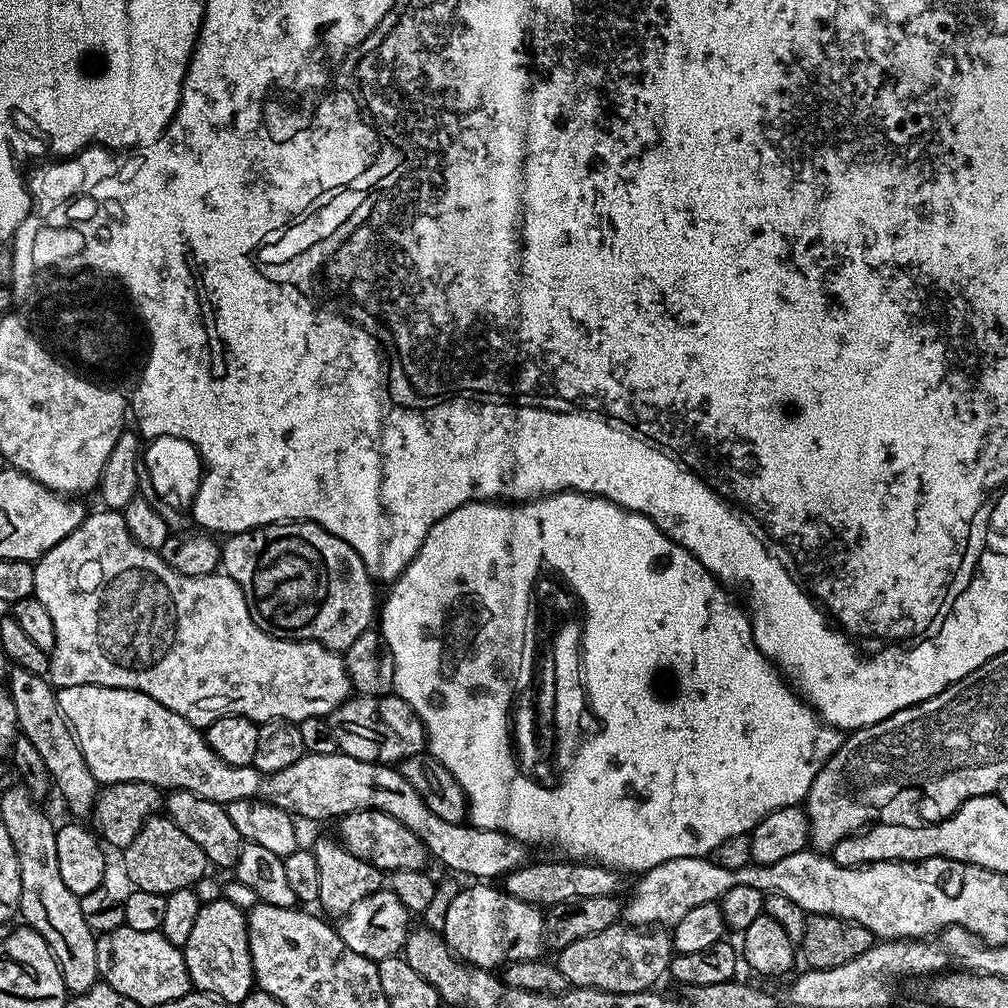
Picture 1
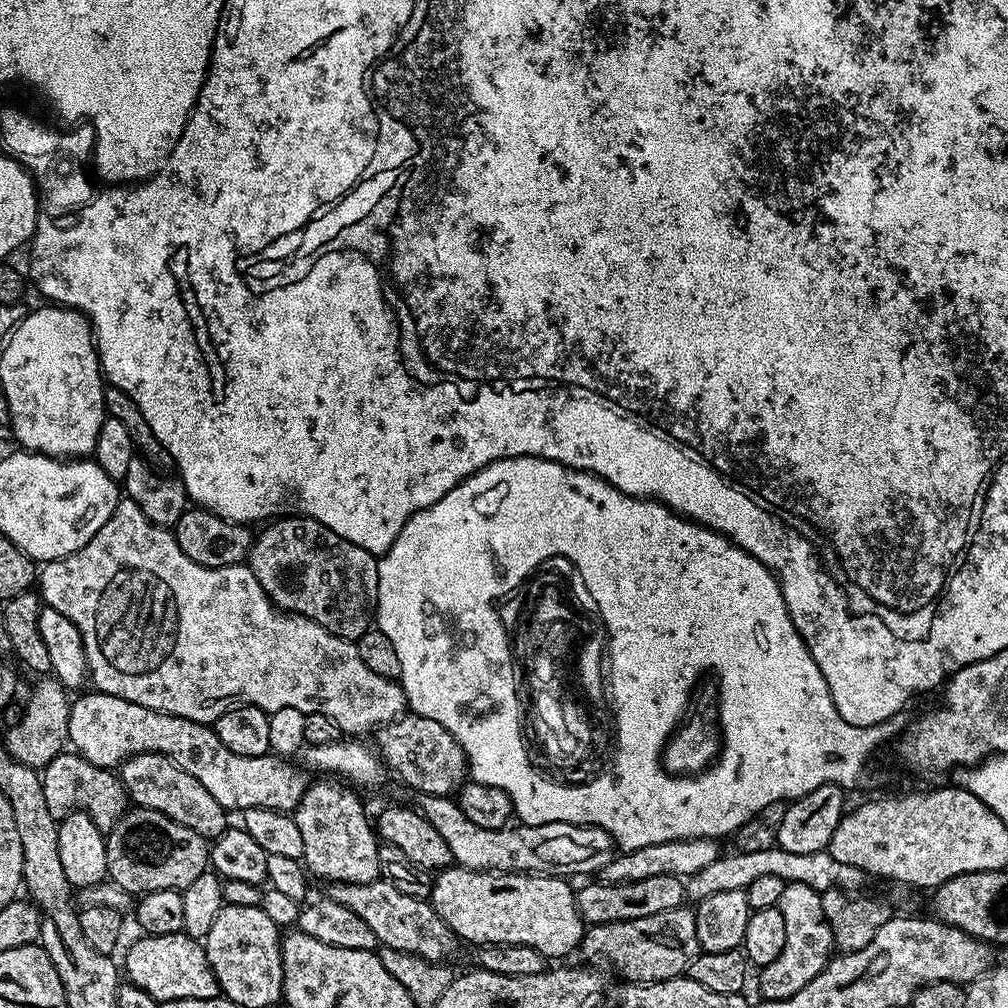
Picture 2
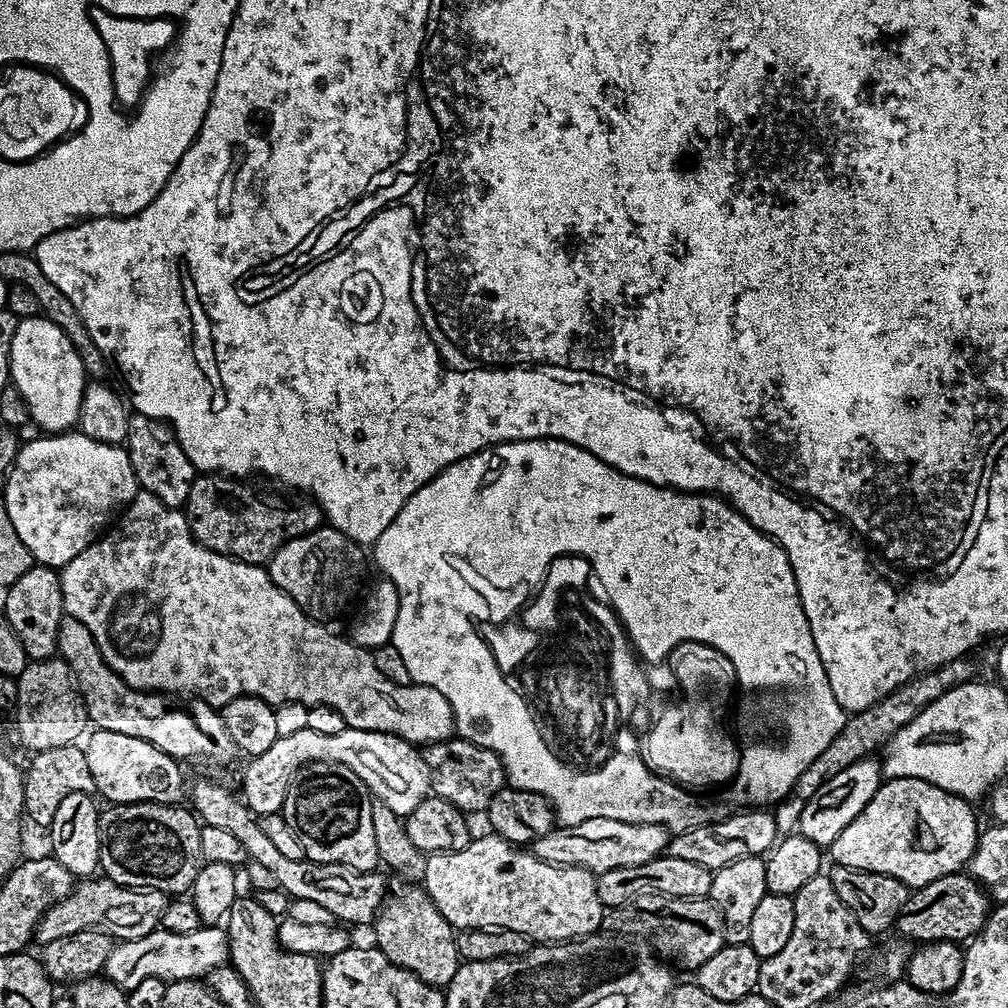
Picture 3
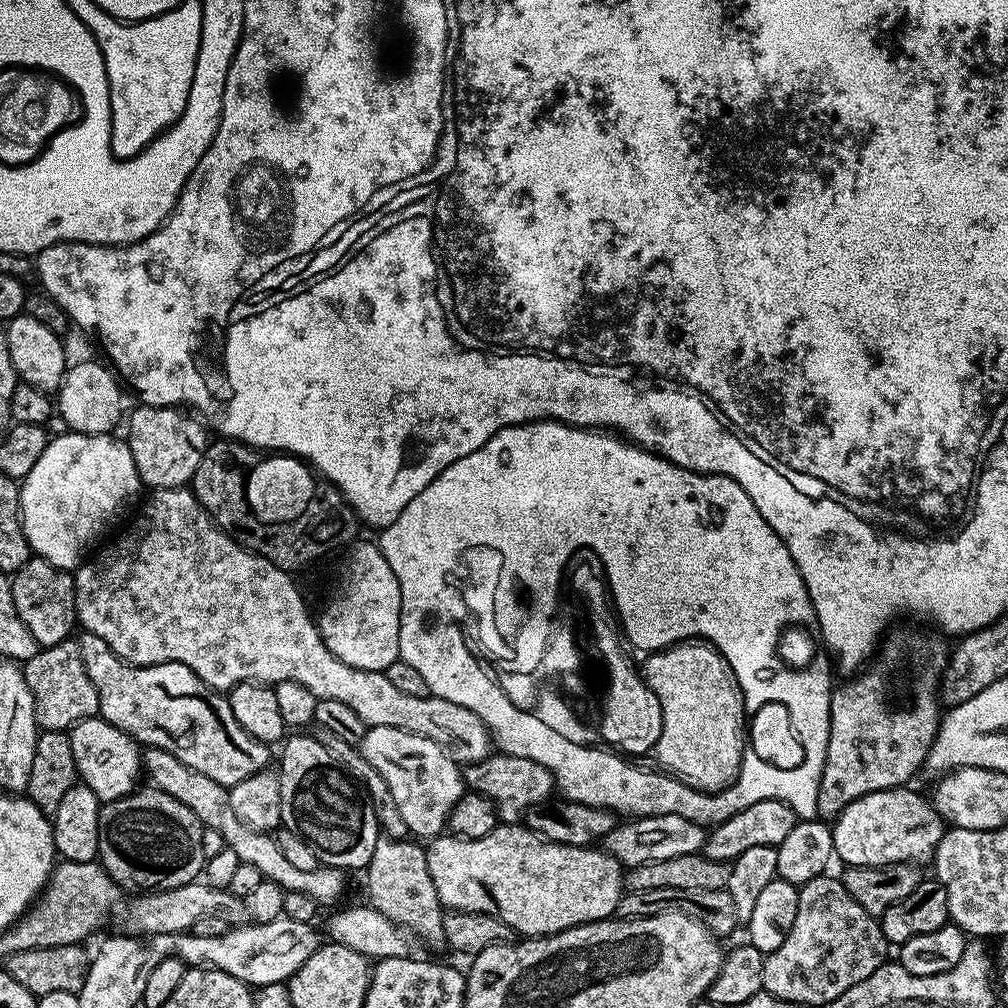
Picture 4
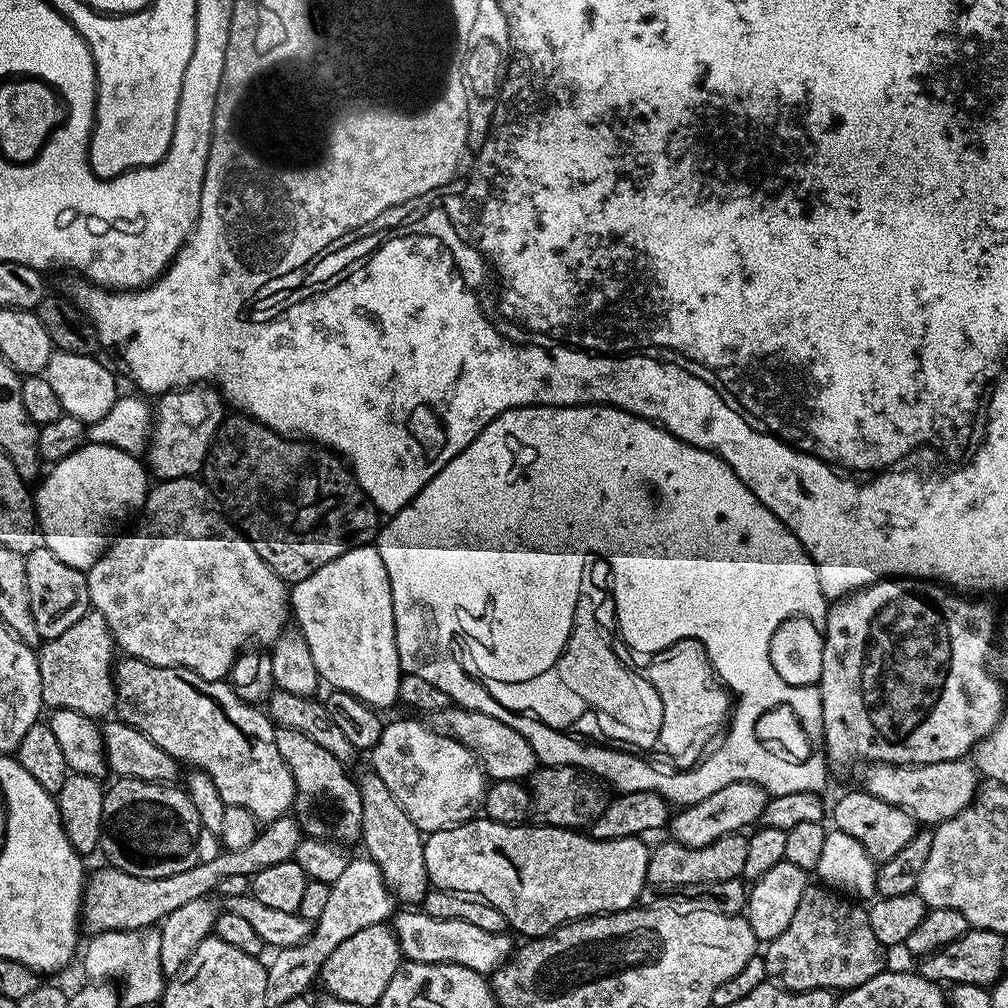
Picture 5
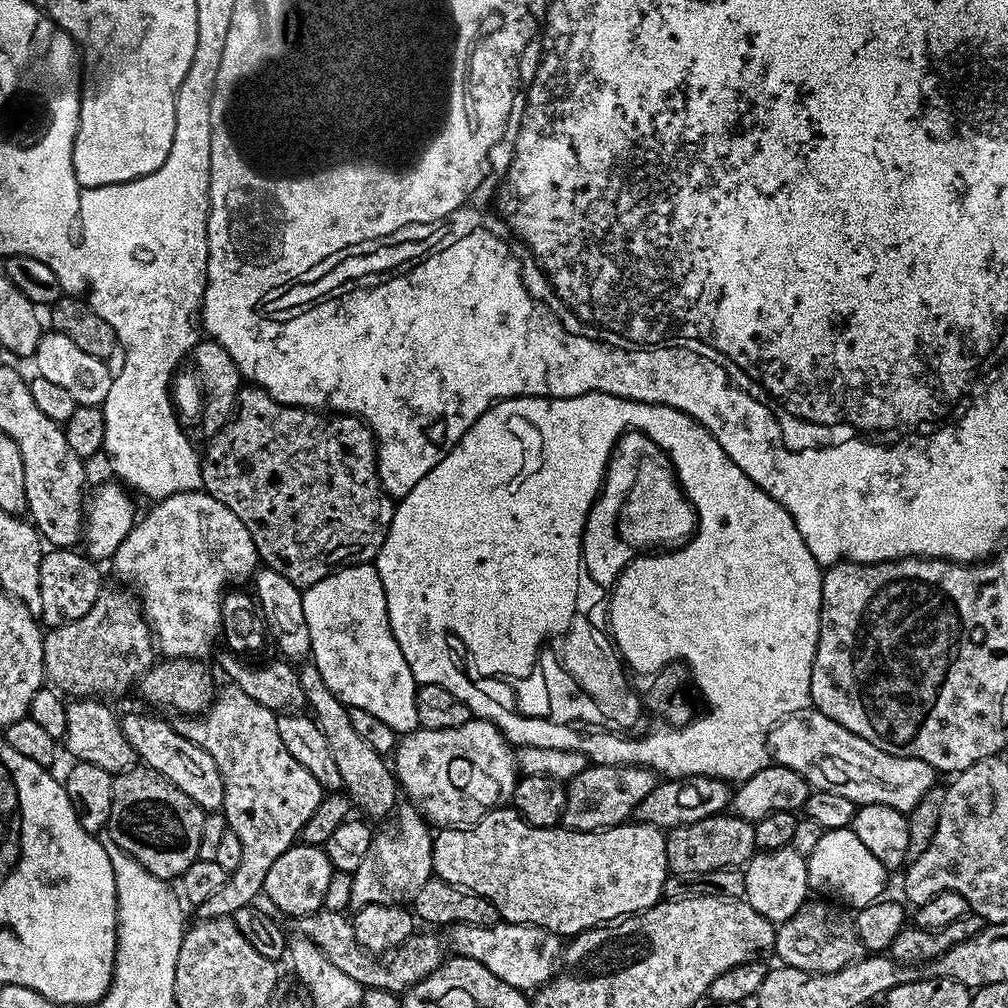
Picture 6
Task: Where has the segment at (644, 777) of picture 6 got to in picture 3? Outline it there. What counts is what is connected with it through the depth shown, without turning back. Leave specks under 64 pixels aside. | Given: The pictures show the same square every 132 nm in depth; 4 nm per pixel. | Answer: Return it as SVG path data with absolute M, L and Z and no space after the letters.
M443 740L427 745L423 754L428 769L432 772L432 792L446 798L446 802L458 806L465 814L487 813L490 802L506 786L504 767L498 754L477 744L471 744L469 740Z

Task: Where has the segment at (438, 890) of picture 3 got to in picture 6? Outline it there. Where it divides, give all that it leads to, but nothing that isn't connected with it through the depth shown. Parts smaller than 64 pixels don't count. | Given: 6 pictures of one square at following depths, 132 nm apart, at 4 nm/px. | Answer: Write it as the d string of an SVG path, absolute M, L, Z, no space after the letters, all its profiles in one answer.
M511 806L495 808L481 818L477 824L461 826L459 828L441 828L432 838L432 871L435 879L445 880L459 888L465 888L468 892L478 894L490 902L500 912L501 921L510 924L532 924L535 928L545 928L547 932L555 932L561 938L577 936L588 928L599 928L619 921L626 916L634 916L637 912L644 912L655 904L661 903L664 895L664 883L670 875L666 862L666 835L653 824L639 822L625 822L613 828L601 828L598 832L575 832L572 828L557 826L555 828L539 828L517 814Z

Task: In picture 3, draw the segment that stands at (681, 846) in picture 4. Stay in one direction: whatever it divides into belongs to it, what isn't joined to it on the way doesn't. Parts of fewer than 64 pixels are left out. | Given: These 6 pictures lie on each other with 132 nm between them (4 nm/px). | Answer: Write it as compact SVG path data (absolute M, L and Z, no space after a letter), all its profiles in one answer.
M586 818L586 822L578 822L569 828L556 827L550 834L534 841L530 846L530 851L542 862L584 868L587 872L599 874L606 870L618 870L622 866L642 866L646 862L655 860L656 857L665 855L669 839L669 829L663 824L631 824L618 822L614 818Z

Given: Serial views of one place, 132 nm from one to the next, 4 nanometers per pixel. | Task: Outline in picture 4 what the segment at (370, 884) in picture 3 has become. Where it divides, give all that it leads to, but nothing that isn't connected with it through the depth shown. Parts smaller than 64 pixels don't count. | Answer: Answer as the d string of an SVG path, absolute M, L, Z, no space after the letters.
M145 747L142 752L142 768L152 781L151 787L165 792L171 798L182 802L191 812L200 819L200 823L210 830L218 830L222 834L225 845L238 854L241 864L255 866L257 870L262 870L266 880L273 880L275 884L284 889L285 892L297 892L298 894L310 894L317 905L332 904L335 900L340 900L344 896L344 891L348 888L348 880L345 869L329 868L327 866L317 866L314 870L297 870L290 861L283 856L282 850L278 846L275 835L266 832L256 832L234 814L234 806L230 806L230 794L214 778L206 778L206 774L198 774L186 762L174 758L161 748Z

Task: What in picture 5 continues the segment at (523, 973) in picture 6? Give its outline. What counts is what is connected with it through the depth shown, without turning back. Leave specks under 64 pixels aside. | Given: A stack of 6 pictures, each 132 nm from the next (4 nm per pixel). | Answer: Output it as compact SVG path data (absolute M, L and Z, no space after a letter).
M400 910L393 915L390 927L396 934L400 955L405 961L427 964L457 964L475 972L491 974L508 963L514 951L513 937L508 932L490 934L470 922L458 922L452 918L430 918L423 910Z

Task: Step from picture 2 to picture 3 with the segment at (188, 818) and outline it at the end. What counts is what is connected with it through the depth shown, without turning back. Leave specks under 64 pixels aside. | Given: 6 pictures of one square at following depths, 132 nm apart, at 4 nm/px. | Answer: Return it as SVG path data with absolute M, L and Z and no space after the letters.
M95 729L87 733L82 747L86 754L86 766L90 766L90 778L94 778L96 792L104 795L109 805L179 805L185 799L186 780L184 784L181 765L174 757L158 750L158 746L142 742L142 738L130 738L130 734Z

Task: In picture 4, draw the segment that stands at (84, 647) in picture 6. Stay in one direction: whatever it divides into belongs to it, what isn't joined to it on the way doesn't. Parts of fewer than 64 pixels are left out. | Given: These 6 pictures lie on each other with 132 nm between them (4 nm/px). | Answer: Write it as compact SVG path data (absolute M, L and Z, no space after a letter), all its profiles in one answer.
M69 638L49 648L41 648L34 658L23 661L24 677L34 694L37 729L45 732L68 732L84 719L99 717L98 690L82 666L79 643Z

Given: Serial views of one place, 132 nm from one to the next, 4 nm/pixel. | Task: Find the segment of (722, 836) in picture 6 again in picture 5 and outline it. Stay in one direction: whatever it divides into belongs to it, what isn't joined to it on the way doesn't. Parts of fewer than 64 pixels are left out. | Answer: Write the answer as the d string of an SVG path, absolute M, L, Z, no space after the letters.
M731 832L710 846L691 848L682 846L674 839L665 839L665 844L653 847L648 854L648 883L658 886L694 886L698 882L726 882L743 877L746 866L748 836Z

